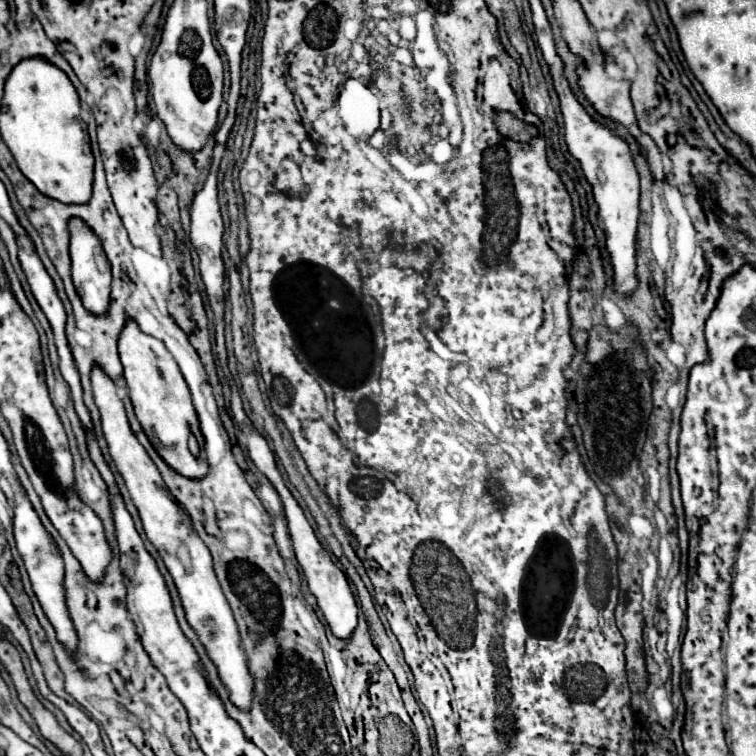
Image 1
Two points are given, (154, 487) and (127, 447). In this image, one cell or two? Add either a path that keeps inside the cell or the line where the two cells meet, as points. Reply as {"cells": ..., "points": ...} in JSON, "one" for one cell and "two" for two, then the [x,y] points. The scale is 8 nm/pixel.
{"cells":"one","points":[[151,487]]}

